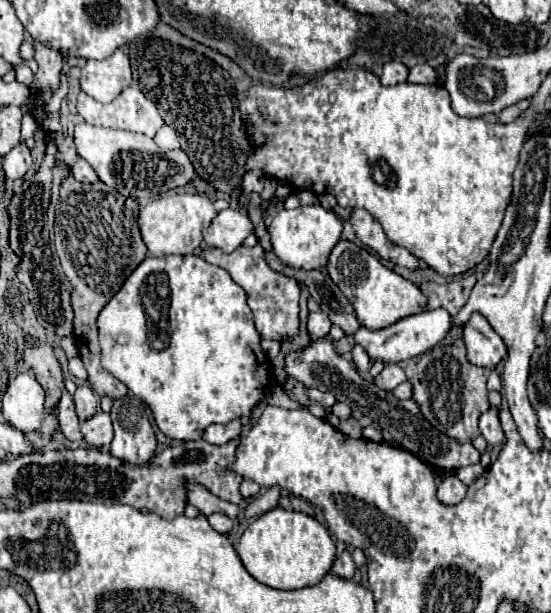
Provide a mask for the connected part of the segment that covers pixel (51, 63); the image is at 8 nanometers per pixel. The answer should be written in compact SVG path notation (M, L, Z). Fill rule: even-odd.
M24 32L24 40L30 42L34 46L34 60L38 62L38 72L34 74L34 80L30 84L32 90L44 90L44 88L52 88L56 90L60 84L60 70L64 64L64 58L58 50L36 42L28 32Z

